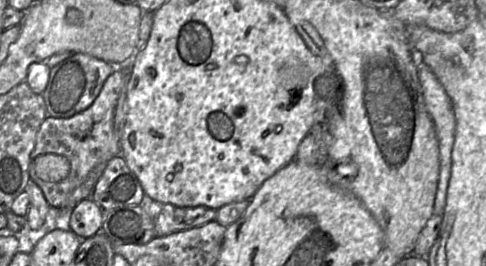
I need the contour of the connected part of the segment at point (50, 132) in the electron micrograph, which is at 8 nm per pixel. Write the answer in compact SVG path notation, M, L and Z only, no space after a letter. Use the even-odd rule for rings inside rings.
M114 71L105 80L99 95L86 110L69 118L48 116L41 124L36 135L35 147L30 154L28 172L29 179L41 188L51 208L64 208L69 195L92 169L98 165L106 165L109 160L120 154L120 138L115 133L114 117L121 90L122 73ZM44 154L57 154L68 159L70 168L65 178L57 182L45 182L38 178L35 173L35 159Z

